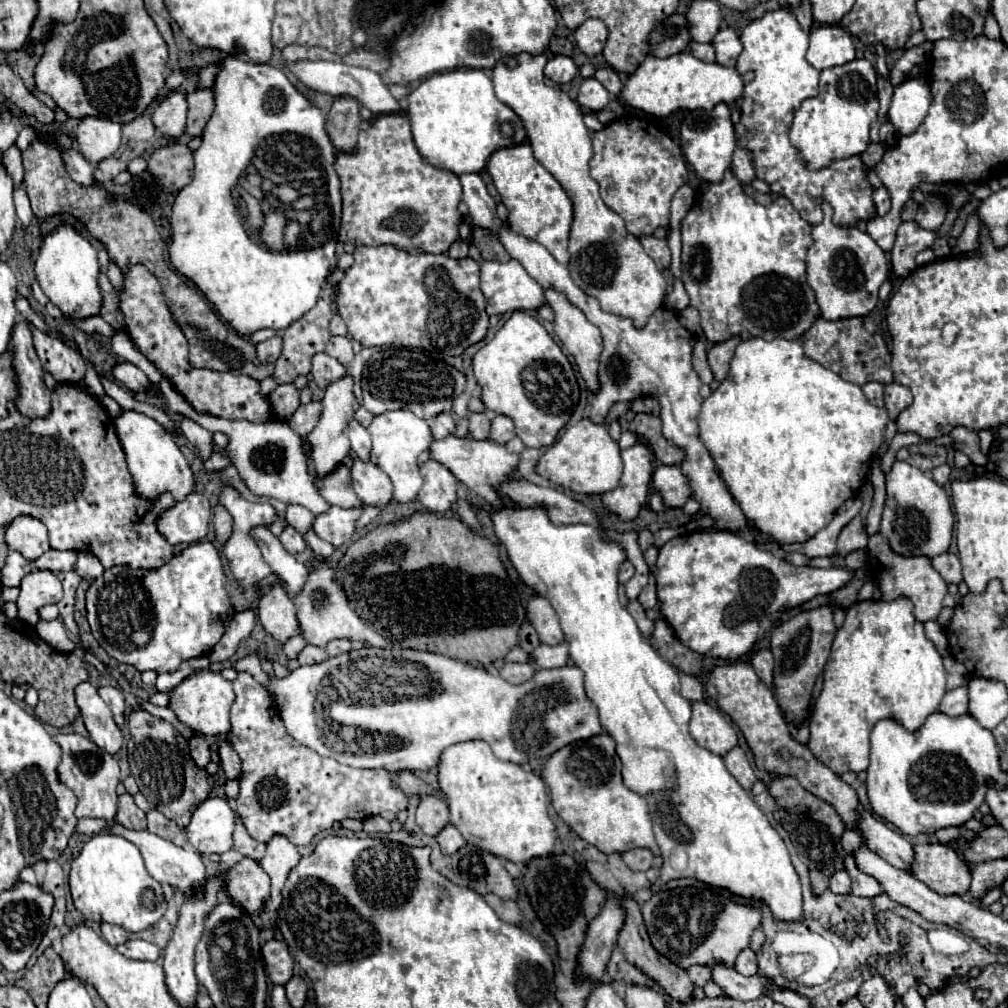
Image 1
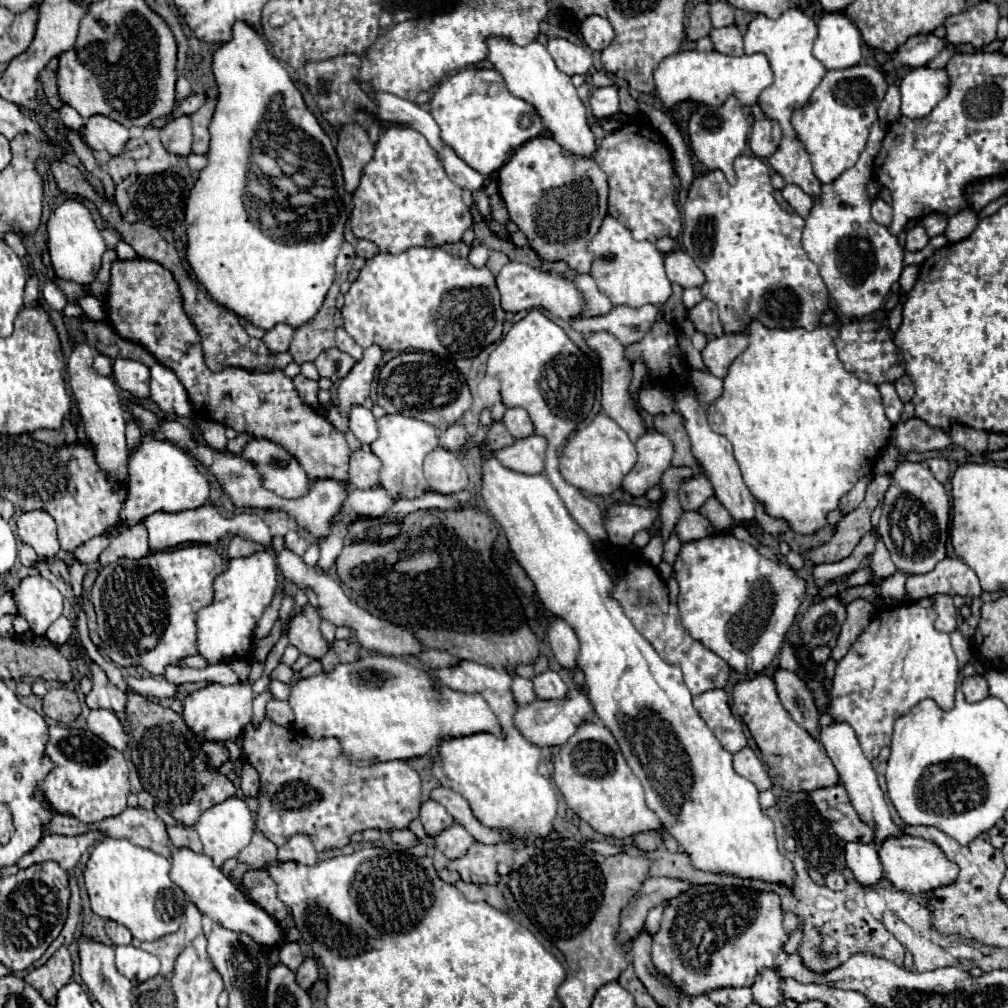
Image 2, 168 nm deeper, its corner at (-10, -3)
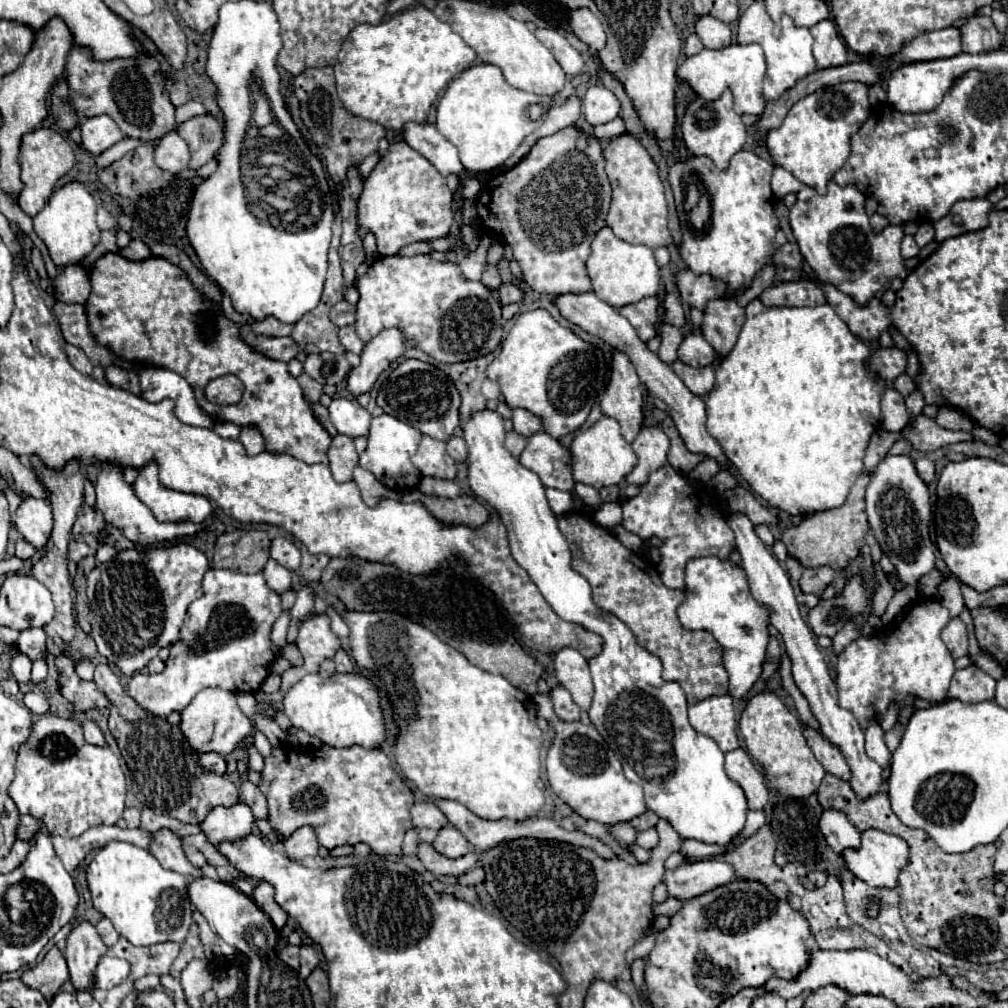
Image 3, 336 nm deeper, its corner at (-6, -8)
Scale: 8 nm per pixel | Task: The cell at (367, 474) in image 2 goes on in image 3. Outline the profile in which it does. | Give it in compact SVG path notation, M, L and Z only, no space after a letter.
M336 435L328 449L328 459L330 459L330 471L336 481L344 483L354 479L352 473L354 473L354 467L358 465L358 453L350 437Z

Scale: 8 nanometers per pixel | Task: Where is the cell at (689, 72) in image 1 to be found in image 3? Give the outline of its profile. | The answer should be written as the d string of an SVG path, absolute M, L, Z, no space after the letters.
M728 45L726 49L704 49L698 55L686 57L686 61L678 67L678 79L690 85L702 99L716 101L724 89L730 89L734 95L734 111L738 115L762 115L766 101L762 97L764 83L764 53L760 45Z

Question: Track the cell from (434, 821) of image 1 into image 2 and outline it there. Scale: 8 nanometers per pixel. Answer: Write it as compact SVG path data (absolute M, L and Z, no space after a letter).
M426 800L420 806L420 822L426 828L428 836L436 836L442 830L446 830L448 826L452 826L454 824L454 818L436 800Z

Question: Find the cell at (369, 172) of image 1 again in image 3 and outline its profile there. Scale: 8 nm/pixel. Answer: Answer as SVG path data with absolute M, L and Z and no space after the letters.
M394 141L364 181L358 199L358 225L376 235L382 257L396 255L410 243L448 237L456 221L452 199L446 179L428 161L406 141Z

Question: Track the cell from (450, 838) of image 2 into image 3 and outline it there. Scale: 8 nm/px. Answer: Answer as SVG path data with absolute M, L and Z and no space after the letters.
M446 825L438 831L438 837L434 839L432 847L450 859L464 857L470 851L470 843L466 841L466 837L452 825Z

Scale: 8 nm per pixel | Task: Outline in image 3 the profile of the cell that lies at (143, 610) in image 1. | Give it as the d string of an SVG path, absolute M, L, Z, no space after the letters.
M180 543L162 549L120 551L114 559L98 565L88 579L88 599L90 599L90 625L92 639L96 641L98 653L114 663L124 675L142 671L162 647L174 645L180 639L180 629L188 611L188 605L200 599L202 577L208 571L208 559L190 543Z

